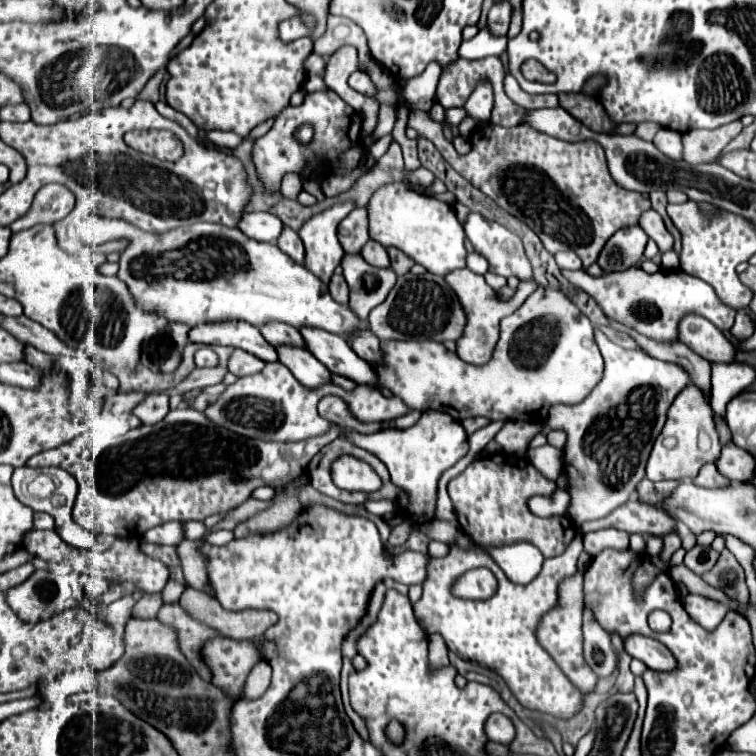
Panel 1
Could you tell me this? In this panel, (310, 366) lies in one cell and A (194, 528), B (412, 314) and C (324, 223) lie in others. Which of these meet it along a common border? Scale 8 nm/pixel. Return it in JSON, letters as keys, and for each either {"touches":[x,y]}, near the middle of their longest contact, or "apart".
{"A":"apart","B":"apart","C":"apart"}

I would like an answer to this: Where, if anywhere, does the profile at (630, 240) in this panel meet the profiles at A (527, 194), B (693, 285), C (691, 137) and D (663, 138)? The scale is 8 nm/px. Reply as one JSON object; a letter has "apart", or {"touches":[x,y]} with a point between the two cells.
{"A":{"touches":[611,235]},"B":{"touches":[621,270]},"C":"apart","D":"apart"}

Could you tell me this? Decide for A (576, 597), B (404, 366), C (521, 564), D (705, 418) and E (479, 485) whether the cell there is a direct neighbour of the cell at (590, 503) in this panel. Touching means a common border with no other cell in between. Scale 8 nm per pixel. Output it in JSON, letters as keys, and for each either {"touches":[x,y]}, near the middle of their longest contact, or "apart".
{"A":"apart","B":{"touches":[601,377]},"C":"apart","D":{"touches":[663,427]},"E":{"touches":[571,520]}}

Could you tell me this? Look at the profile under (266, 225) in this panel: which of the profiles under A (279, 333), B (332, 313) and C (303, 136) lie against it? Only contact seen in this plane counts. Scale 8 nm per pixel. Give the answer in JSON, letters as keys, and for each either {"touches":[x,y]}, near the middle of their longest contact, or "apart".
{"A":"apart","B":{"touches":[254,238]},"C":"apart"}

